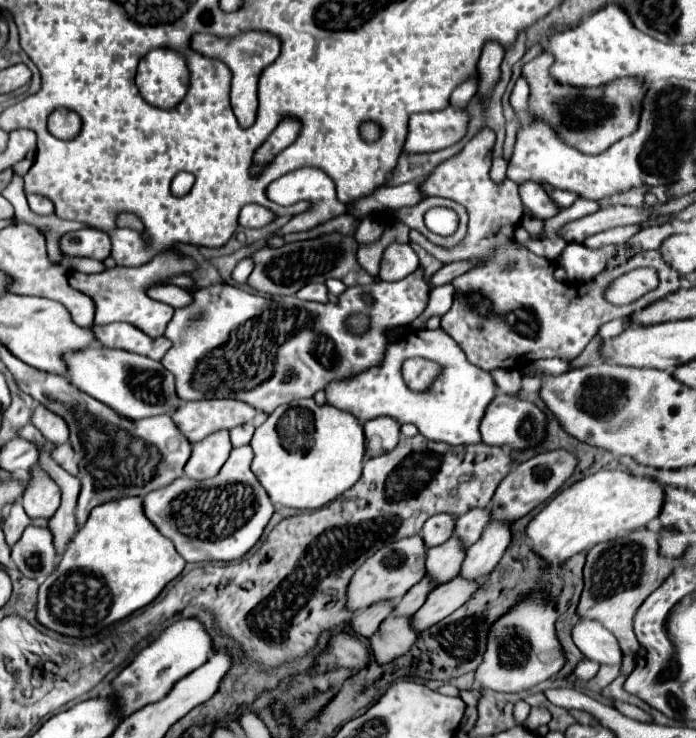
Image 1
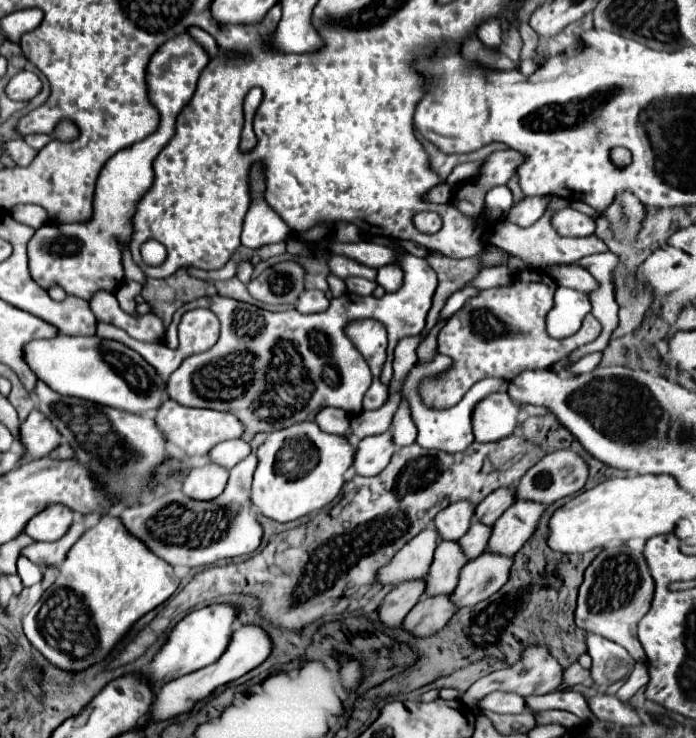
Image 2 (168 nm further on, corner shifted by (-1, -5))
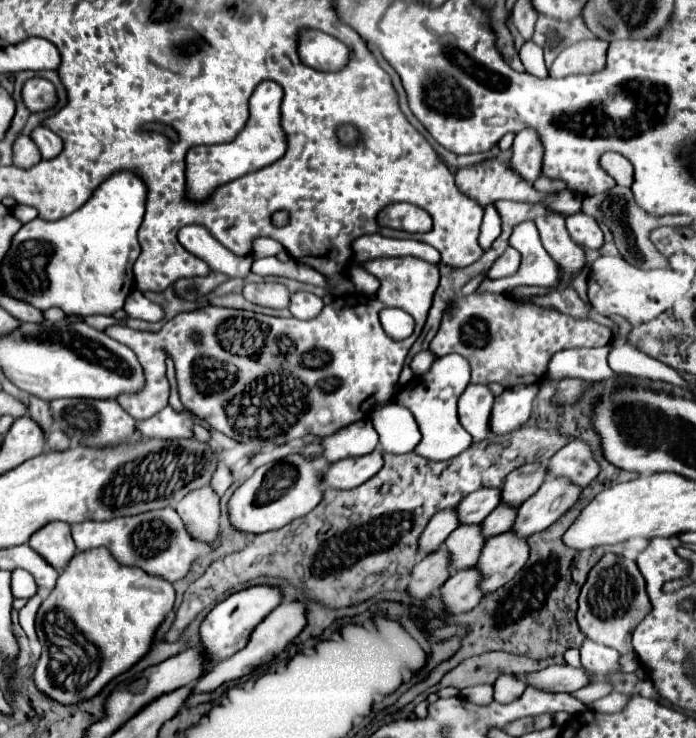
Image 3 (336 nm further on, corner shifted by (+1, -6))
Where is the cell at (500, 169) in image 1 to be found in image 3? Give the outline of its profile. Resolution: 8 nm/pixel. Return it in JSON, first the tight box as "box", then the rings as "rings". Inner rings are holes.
{"box":[479,204,501,252],"rings":[[[489,204],[485,206],[485,216],[483,216],[483,224],[481,224],[481,234],[479,234],[479,248],[485,252],[493,240],[499,236],[501,232],[501,222],[499,222],[499,214],[497,210]]]}

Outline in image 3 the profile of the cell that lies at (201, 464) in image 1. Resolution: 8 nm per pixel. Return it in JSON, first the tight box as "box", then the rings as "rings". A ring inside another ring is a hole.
{"box":[175,486,219,544],"rings":[[[209,486],[193,490],[175,510],[193,540],[213,544],[219,530],[219,496]]]}

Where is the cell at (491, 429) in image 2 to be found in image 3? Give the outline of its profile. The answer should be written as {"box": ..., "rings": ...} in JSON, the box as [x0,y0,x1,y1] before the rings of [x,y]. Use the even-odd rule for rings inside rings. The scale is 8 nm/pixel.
{"box":[457,384,493,440],"rings":[[[469,384],[457,404],[461,426],[473,436],[473,440],[485,440],[489,436],[489,416],[493,408],[493,392],[487,386]]]}

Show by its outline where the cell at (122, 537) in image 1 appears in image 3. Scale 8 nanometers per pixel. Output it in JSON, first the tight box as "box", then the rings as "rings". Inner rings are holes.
{"box":[35,548,175,704],"rings":[[[105,548],[79,552],[61,572],[55,590],[47,596],[37,612],[37,634],[43,646],[41,660],[35,668],[35,684],[45,696],[59,704],[79,704],[97,696],[113,678],[131,670],[151,648],[157,628],[173,610],[175,590],[169,582],[149,576],[141,568],[127,568],[113,560]]]}

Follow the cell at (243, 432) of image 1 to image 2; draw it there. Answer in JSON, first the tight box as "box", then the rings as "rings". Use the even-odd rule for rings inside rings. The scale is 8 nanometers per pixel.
{"box":[209,439,251,469],"rings":[[[231,439],[231,441],[223,441],[223,443],[215,445],[209,453],[209,459],[231,469],[235,463],[245,459],[249,453],[251,453],[251,447],[245,439]]]}

